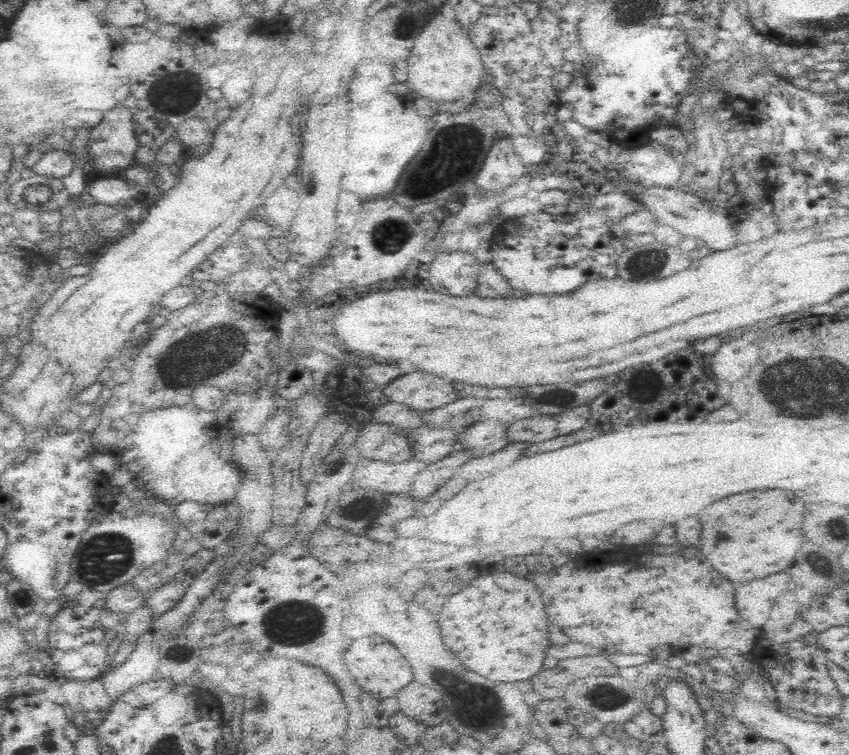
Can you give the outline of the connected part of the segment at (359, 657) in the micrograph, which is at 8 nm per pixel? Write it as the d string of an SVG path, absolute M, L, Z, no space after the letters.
M372 636L372 638L362 638L362 640L354 640L350 646L346 646L346 654L343 654L342 661L348 671L348 675L352 676L352 680L358 680L360 688L363 692L370 692L370 696L374 700L383 698L392 698L398 694L406 684L410 684L413 680L413 672L410 663L402 656L402 653L392 644L382 642L380 636Z

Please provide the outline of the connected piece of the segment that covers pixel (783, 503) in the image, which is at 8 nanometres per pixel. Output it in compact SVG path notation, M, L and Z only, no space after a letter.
M750 490L718 500L700 512L700 550L732 582L750 582L791 568L804 542L804 502L786 490Z

